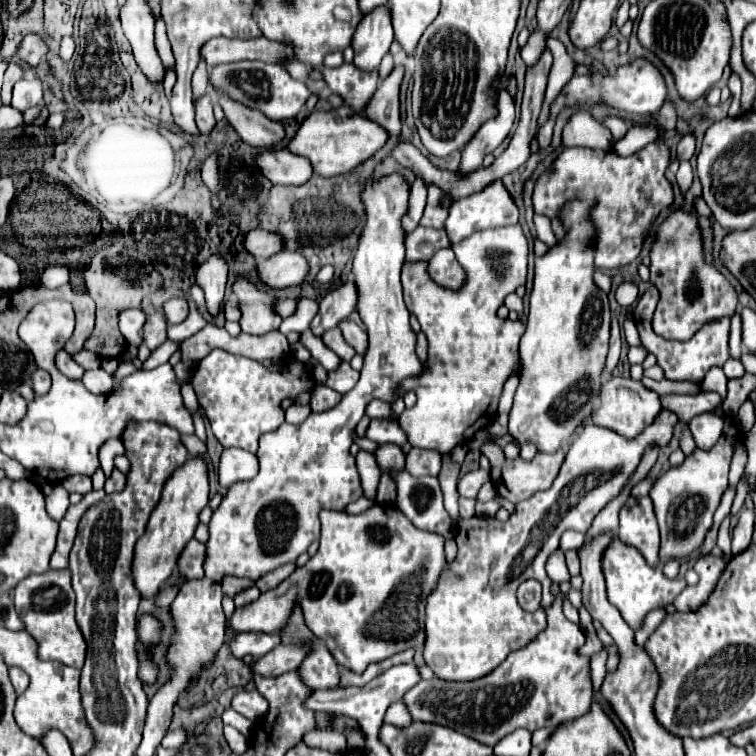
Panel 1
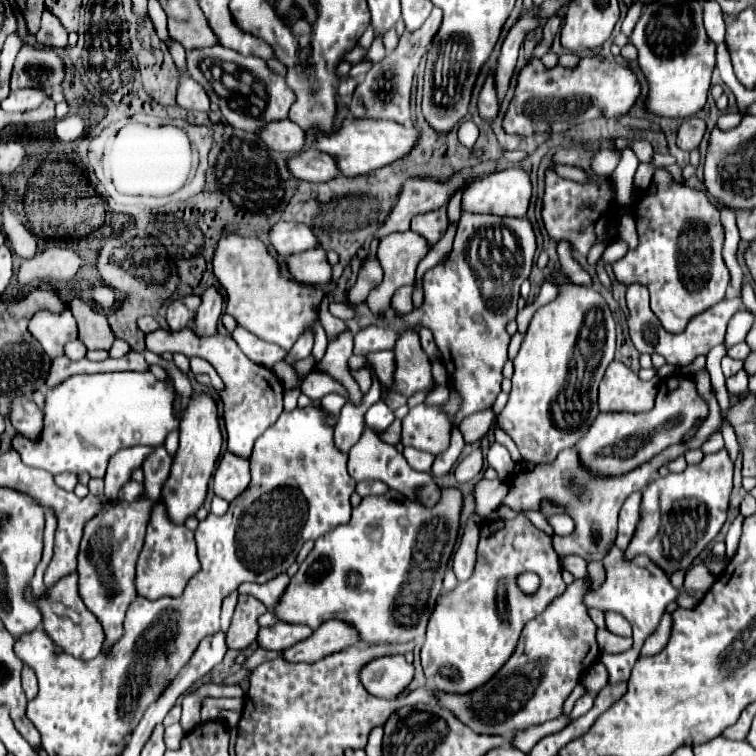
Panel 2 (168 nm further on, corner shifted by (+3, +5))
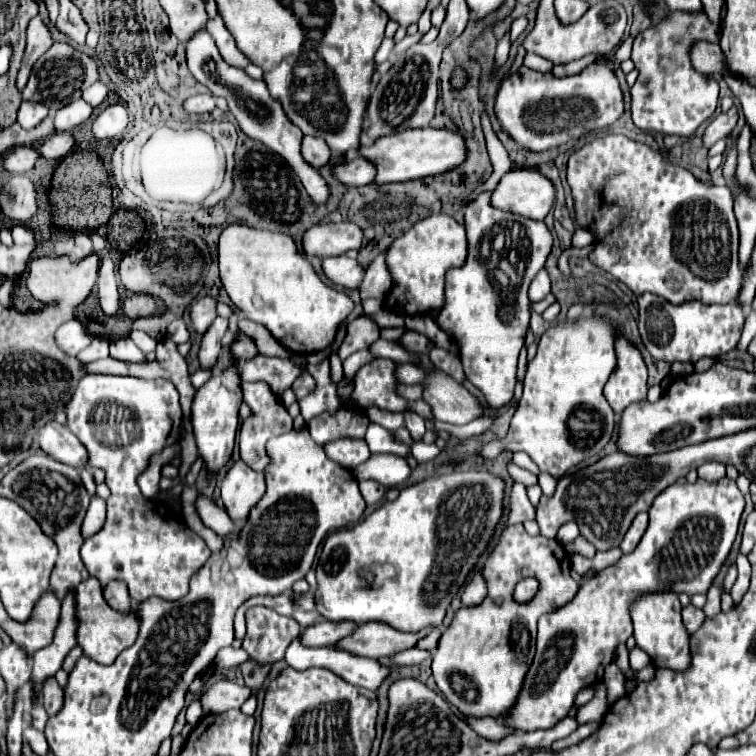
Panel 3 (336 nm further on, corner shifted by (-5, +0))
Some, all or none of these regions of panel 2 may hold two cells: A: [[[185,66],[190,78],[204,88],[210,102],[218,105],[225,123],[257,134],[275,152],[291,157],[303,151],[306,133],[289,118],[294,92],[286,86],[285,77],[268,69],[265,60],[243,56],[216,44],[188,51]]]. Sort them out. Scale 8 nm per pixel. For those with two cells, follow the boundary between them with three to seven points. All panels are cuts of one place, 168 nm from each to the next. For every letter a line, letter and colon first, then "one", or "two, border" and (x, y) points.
A: two, border (288, 118), (270, 121), (258, 134)

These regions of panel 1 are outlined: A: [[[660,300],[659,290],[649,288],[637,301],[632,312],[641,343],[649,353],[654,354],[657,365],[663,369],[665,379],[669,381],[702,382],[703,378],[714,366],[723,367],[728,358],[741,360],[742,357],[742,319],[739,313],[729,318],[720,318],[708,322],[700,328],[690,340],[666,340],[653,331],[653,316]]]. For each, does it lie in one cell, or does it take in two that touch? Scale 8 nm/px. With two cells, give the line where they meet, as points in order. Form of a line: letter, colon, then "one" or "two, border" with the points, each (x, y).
A: two, border (730, 319), (727, 343), (730, 356)

